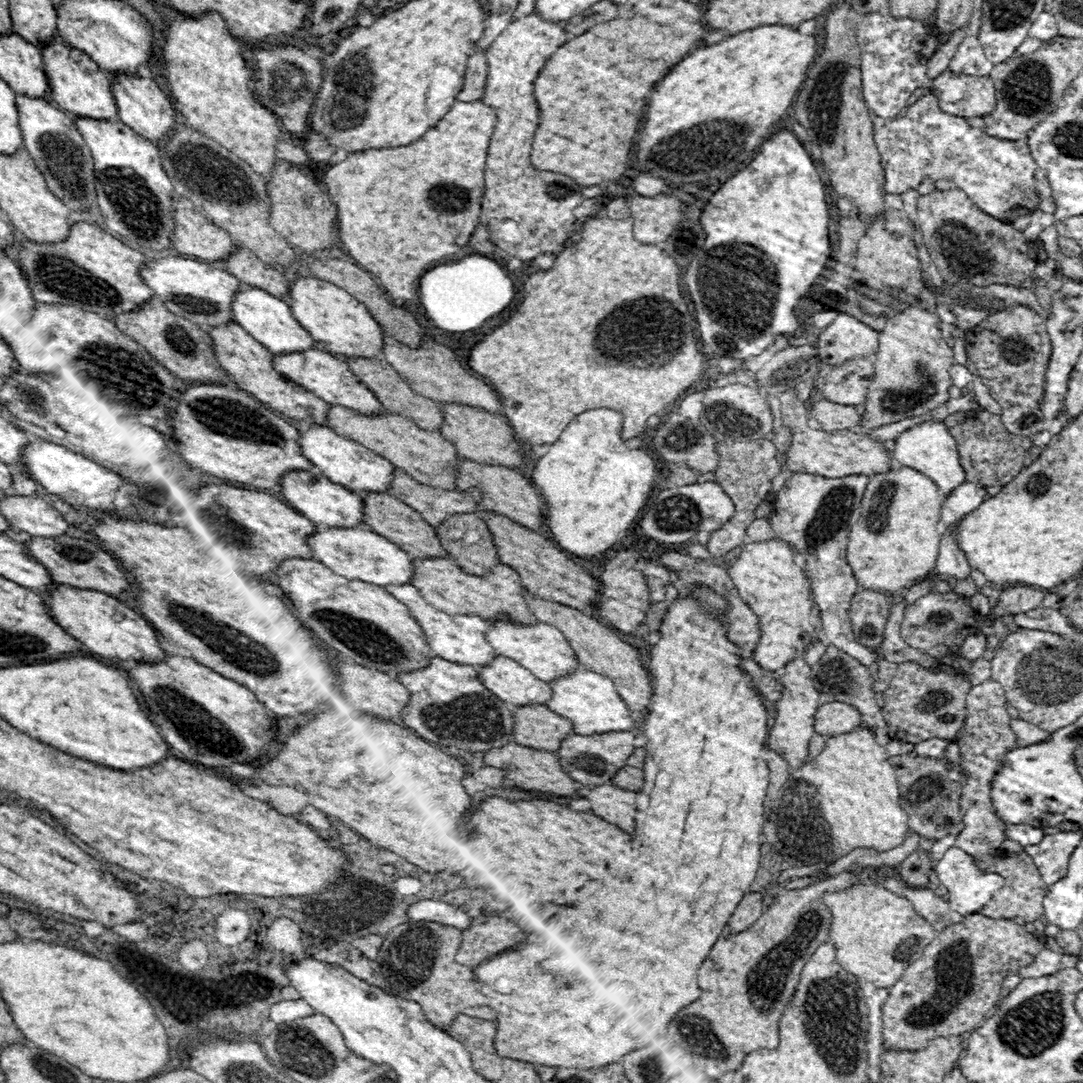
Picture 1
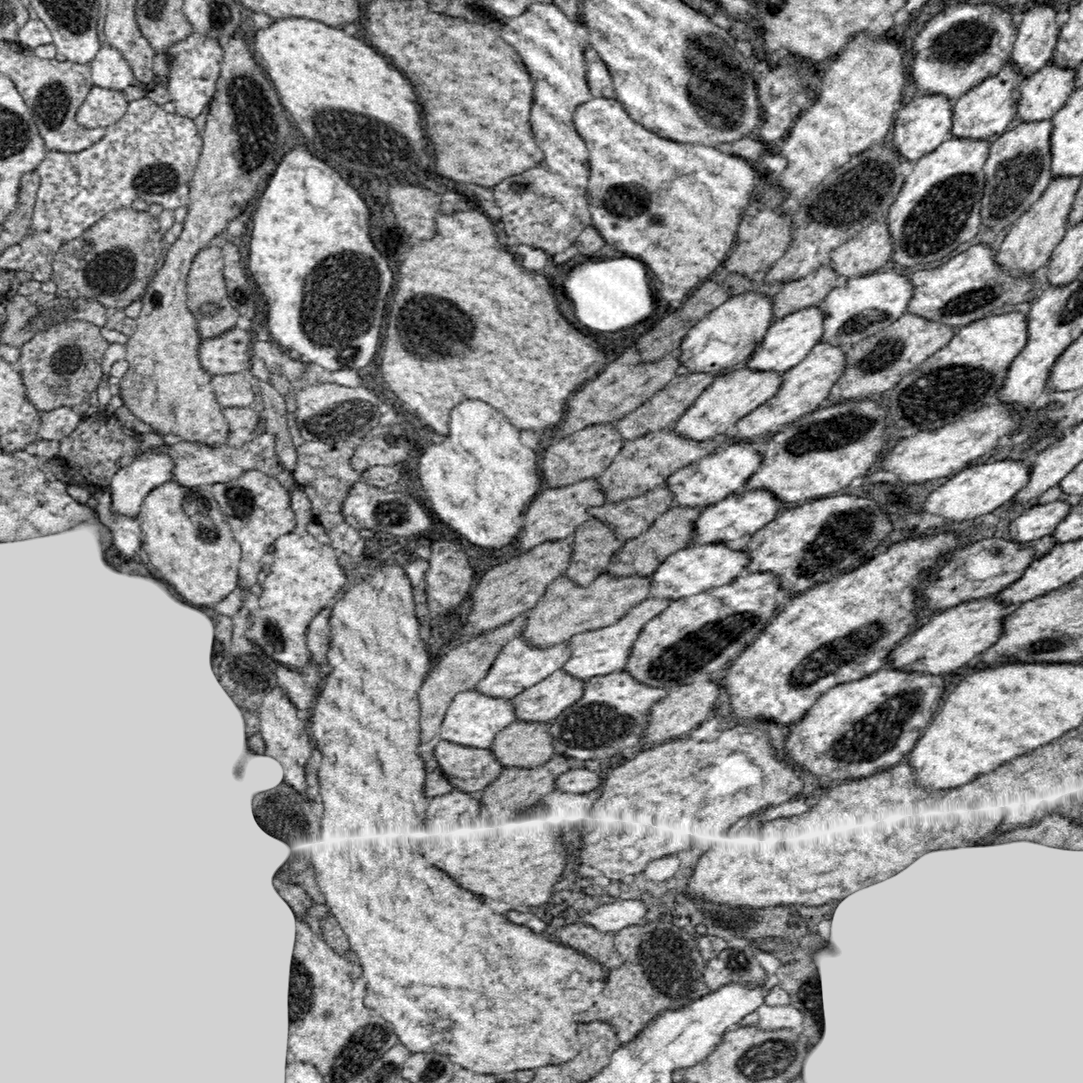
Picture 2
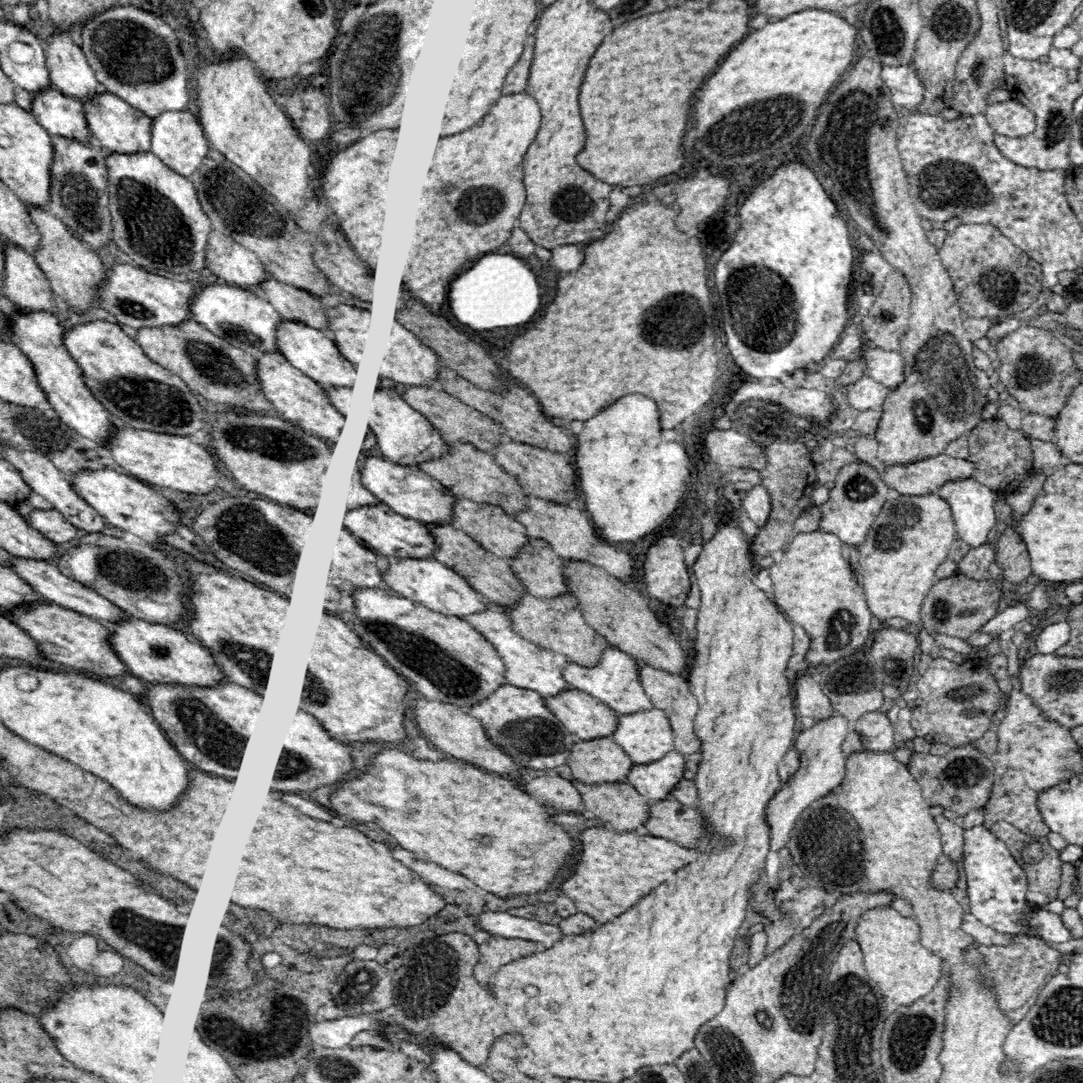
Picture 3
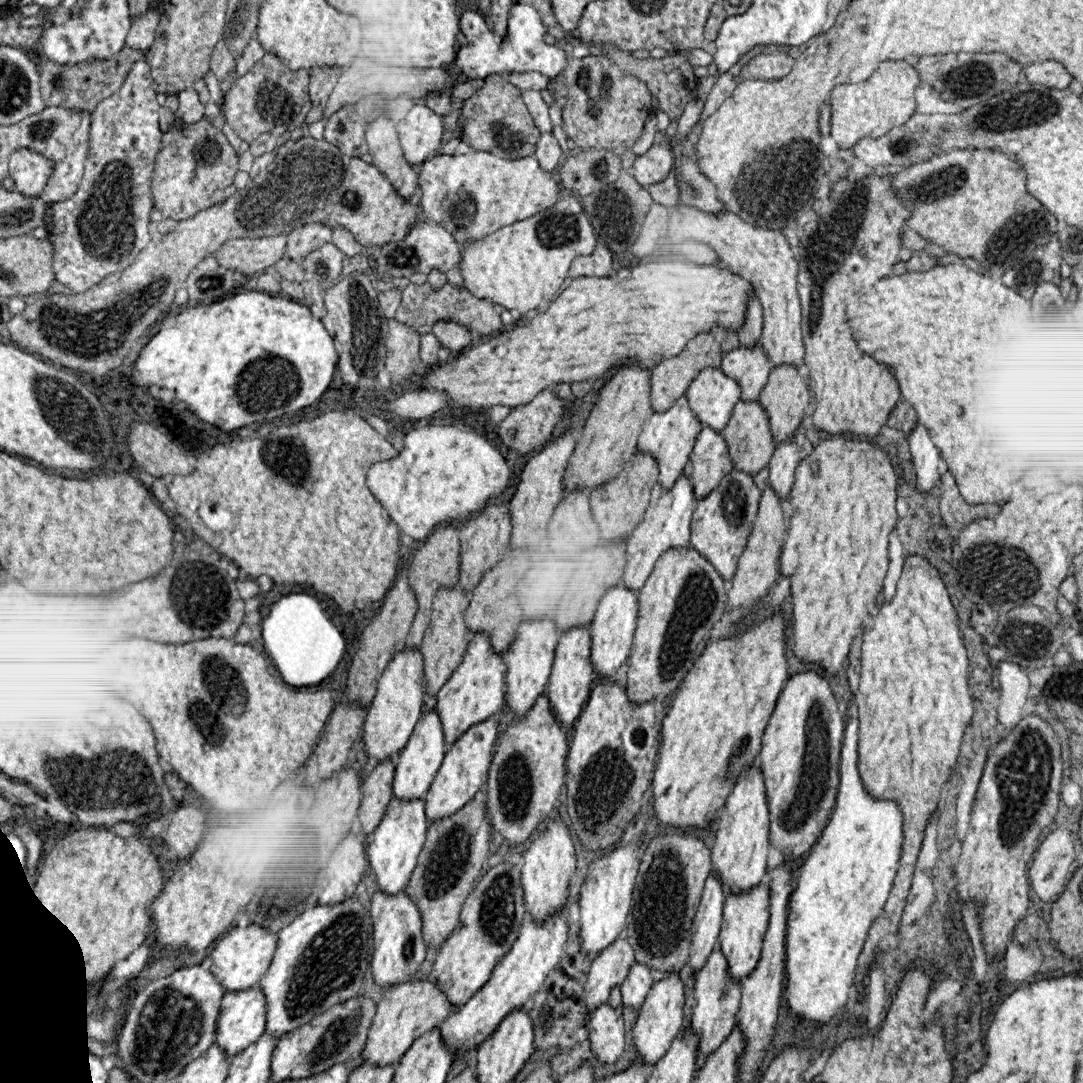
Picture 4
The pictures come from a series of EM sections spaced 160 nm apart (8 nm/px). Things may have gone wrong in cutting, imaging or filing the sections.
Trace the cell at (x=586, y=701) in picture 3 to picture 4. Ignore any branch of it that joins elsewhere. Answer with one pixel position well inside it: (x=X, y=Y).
(x=710, y=461)

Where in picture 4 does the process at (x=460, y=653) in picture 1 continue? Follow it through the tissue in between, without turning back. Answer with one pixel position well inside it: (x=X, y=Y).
(x=666, y=526)

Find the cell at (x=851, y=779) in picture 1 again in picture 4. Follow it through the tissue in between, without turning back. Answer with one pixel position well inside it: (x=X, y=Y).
(x=761, y=148)

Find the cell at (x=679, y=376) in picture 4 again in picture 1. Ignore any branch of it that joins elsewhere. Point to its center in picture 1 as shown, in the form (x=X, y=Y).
(x=602, y=652)

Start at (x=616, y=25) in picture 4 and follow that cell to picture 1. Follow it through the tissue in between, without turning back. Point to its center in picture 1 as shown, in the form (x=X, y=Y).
(x=987, y=735)

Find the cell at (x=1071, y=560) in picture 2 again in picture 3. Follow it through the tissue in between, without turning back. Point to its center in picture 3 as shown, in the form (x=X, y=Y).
(x=46, y=579)

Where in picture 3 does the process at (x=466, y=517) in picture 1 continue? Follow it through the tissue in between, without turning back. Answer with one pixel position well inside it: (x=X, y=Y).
(x=537, y=566)

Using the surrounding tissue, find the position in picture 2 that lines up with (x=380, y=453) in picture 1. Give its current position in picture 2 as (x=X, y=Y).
(x=705, y=457)

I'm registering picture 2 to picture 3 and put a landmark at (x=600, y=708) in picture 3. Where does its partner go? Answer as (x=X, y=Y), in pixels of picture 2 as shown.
(x=508, y=703)

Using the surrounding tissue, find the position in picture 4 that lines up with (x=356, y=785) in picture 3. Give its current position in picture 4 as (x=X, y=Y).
(x=819, y=690)

